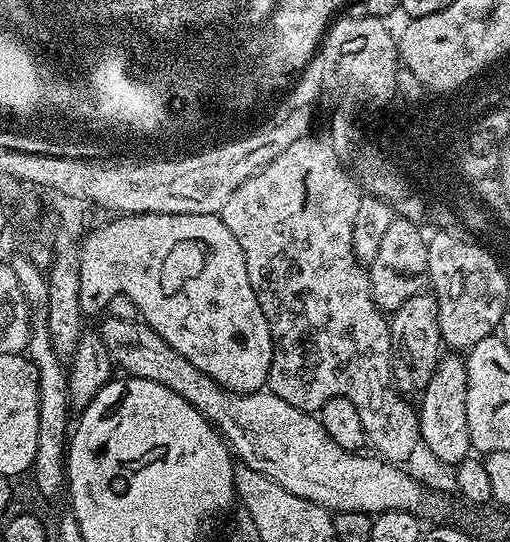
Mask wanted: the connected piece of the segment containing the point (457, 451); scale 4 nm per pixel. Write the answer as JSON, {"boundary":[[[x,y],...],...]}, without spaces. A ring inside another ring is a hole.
{"boundary":[[[447,353],[439,359],[428,387],[417,403],[419,438],[443,463],[459,464],[472,454],[469,421],[465,421],[465,393],[467,392],[467,364],[459,353]]]}

